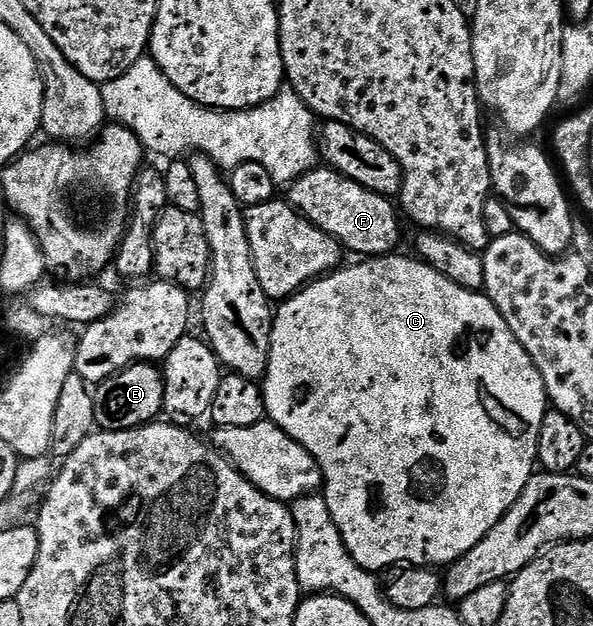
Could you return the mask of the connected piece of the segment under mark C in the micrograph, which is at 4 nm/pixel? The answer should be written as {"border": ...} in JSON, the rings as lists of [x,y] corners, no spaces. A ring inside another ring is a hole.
{"border":[[[393,252],[378,258],[365,257],[363,260],[356,260],[353,266],[341,265],[333,270],[332,273],[325,274],[324,277],[317,278],[314,282],[309,282],[303,290],[293,294],[292,297],[283,299],[279,303],[272,319],[274,337],[270,340],[268,371],[264,373],[262,379],[264,413],[267,421],[274,423],[278,428],[282,428],[291,438],[298,440],[298,444],[302,444],[306,448],[306,452],[310,452],[310,456],[314,456],[314,460],[320,465],[320,471],[324,477],[322,497],[324,497],[326,504],[330,508],[330,516],[334,516],[334,524],[338,528],[338,532],[342,536],[350,556],[362,569],[373,572],[383,572],[389,566],[401,564],[426,566],[429,568],[447,568],[453,562],[457,562],[462,556],[466,556],[466,552],[470,552],[470,548],[474,548],[474,544],[478,544],[478,540],[482,540],[486,536],[486,532],[490,532],[490,528],[494,528],[494,524],[498,524],[498,520],[502,520],[502,516],[506,516],[506,512],[514,504],[514,500],[518,500],[518,496],[522,496],[522,488],[526,488],[526,484],[532,478],[538,466],[536,460],[538,432],[542,428],[544,414],[550,408],[548,394],[544,390],[544,381],[540,375],[540,369],[530,360],[526,348],[522,348],[522,344],[518,344],[514,332],[510,332],[506,320],[502,320],[498,308],[494,308],[494,304],[488,299],[488,295],[479,290],[462,288],[458,284],[454,284],[454,280],[446,280],[446,276],[442,276],[442,272],[438,272],[434,267],[429,266],[428,263],[421,262],[419,257],[411,257],[403,258],[400,252]]]}

